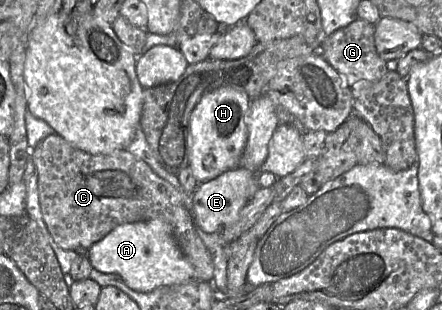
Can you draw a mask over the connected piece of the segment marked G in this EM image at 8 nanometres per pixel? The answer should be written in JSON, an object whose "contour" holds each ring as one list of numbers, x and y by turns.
{"contour":[[356,19,349,25,325,36,318,53,352,86,359,80,378,81,388,71,386,61,377,53,374,41,375,24]]}

